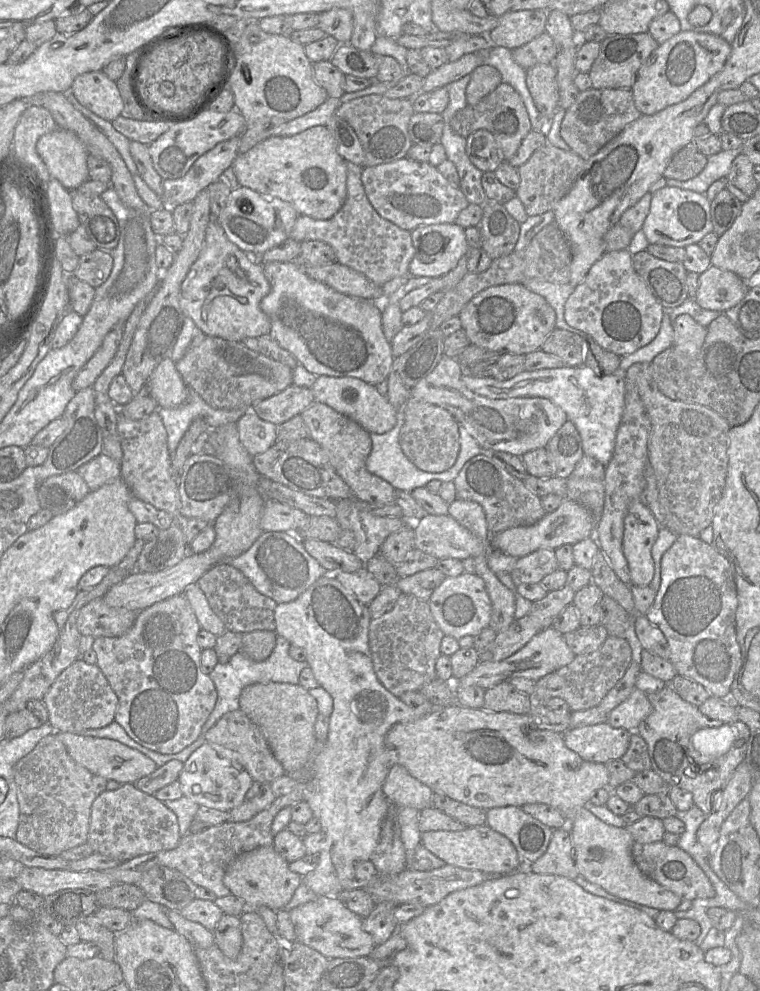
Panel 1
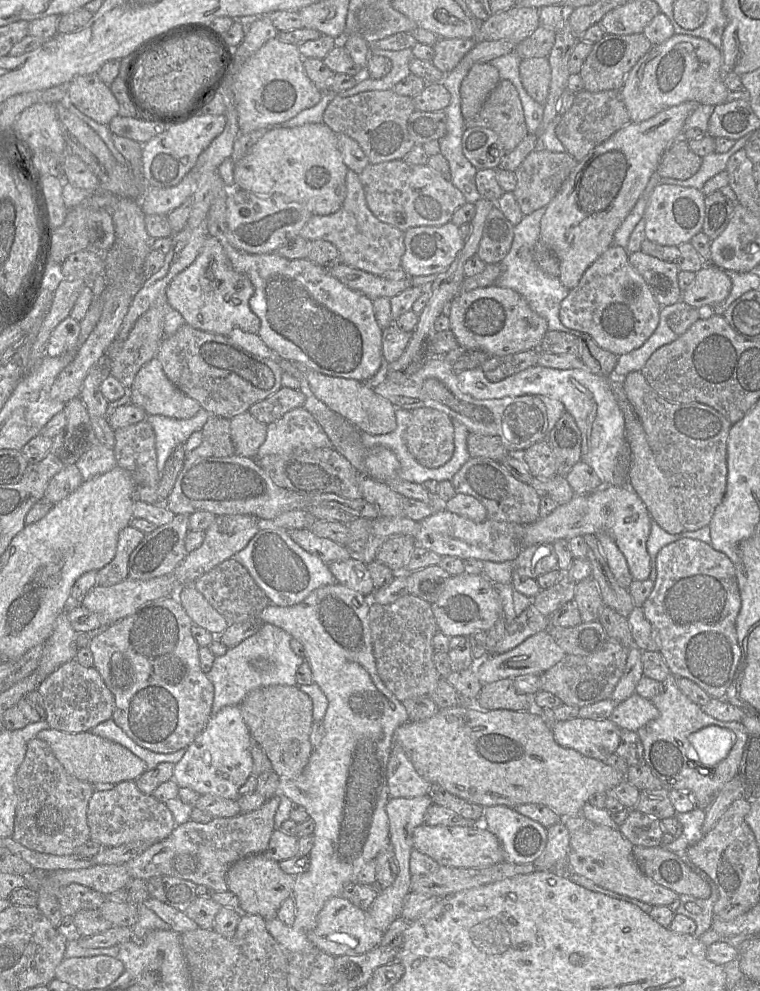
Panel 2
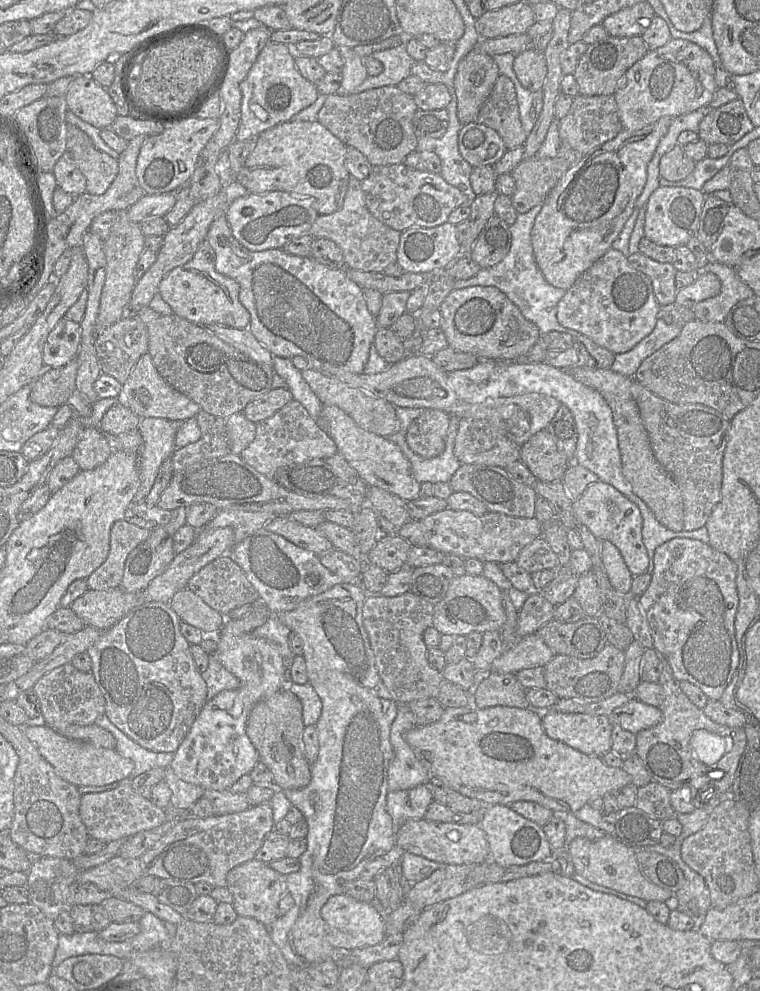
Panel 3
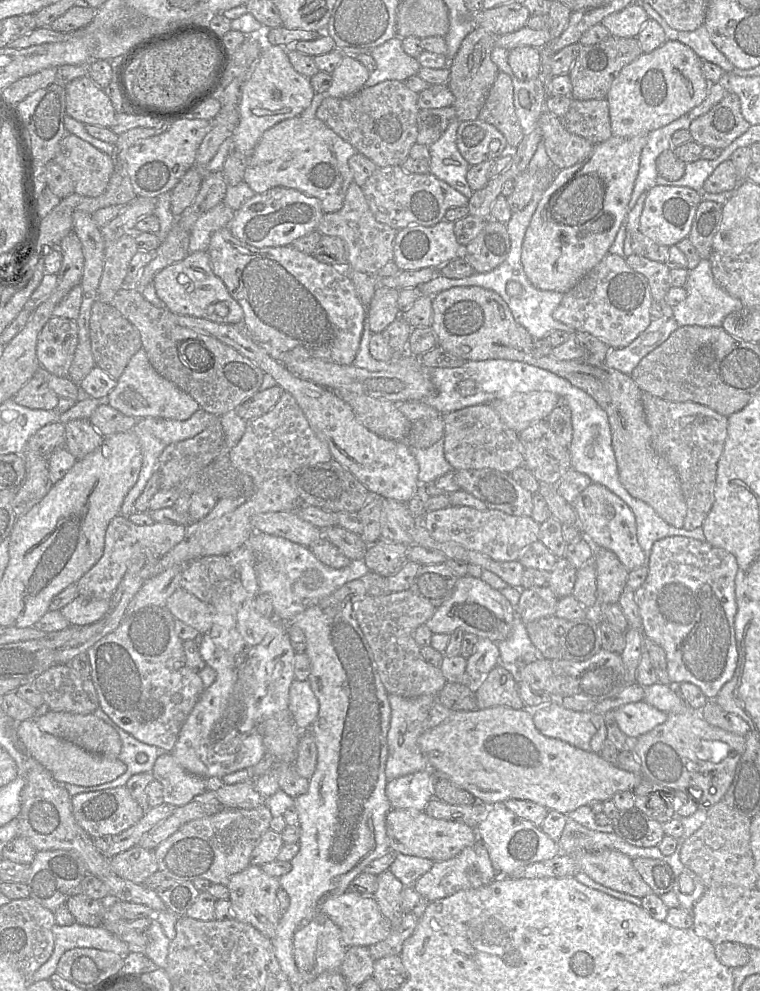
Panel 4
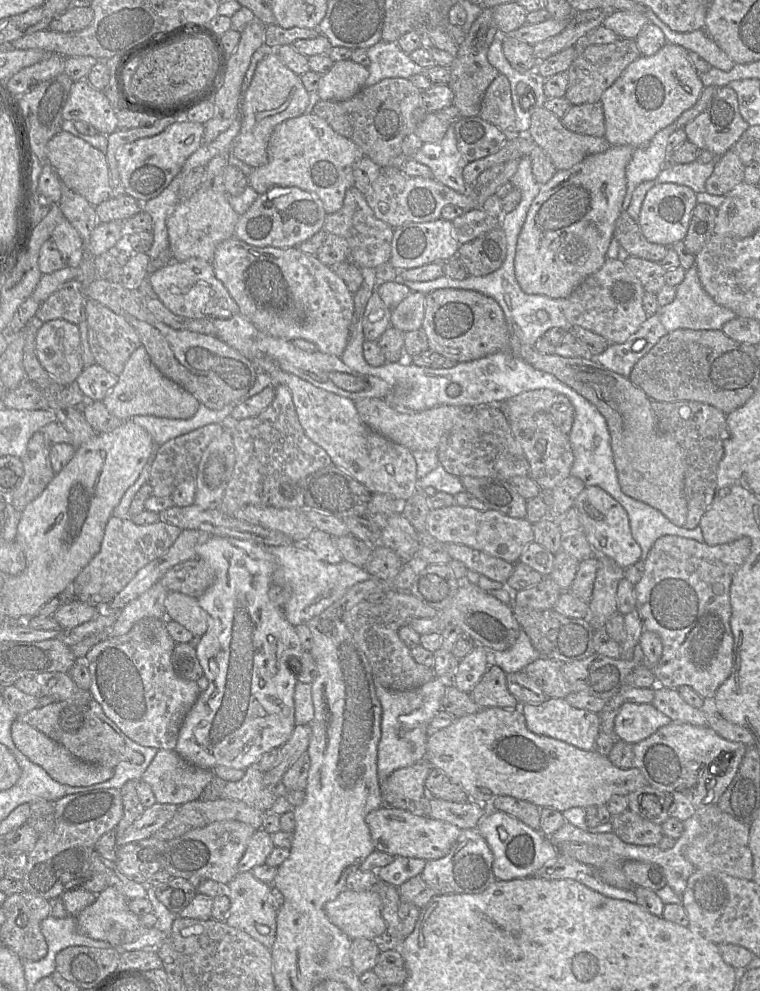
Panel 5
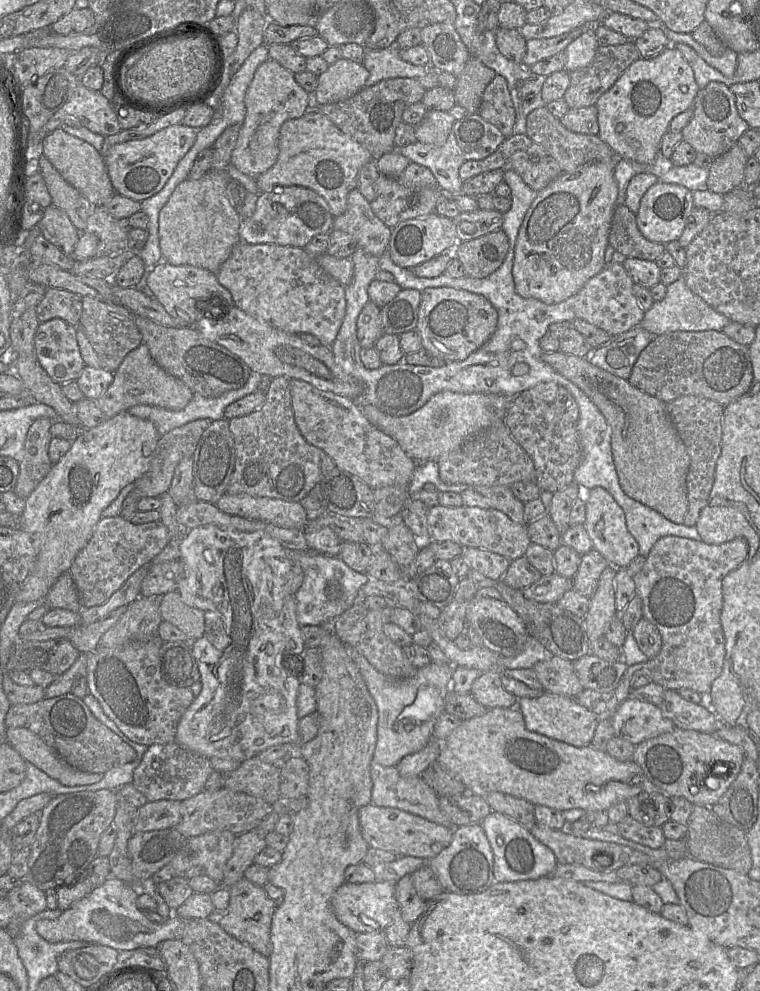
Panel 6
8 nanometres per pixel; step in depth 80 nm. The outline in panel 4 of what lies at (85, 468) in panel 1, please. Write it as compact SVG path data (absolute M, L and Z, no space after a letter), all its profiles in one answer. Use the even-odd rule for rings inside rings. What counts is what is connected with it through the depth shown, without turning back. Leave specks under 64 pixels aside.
M75 419L65 423L65 430L64 446L77 460L95 451L105 437L86 419Z

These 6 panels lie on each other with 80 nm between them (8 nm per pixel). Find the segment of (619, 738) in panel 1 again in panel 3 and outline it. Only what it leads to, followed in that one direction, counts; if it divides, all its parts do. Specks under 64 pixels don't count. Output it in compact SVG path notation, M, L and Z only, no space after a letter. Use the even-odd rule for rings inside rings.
M545 710L541 721L546 734L589 756L603 757L612 747L612 722L606 715Z

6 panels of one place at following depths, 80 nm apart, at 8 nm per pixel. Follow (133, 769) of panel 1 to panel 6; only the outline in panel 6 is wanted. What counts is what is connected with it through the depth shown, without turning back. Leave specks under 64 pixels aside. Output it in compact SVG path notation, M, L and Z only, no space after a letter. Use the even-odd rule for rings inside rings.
M24 727L8 728L7 743L27 762L65 786L89 785L103 778L100 773L87 773L70 766L39 736Z

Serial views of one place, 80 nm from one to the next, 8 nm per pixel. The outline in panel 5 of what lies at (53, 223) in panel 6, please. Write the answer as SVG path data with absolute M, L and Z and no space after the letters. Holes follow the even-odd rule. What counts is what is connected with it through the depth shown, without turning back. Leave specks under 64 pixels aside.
M65 216L52 232L51 240L57 245L66 267L77 267L81 264L84 259L84 242Z

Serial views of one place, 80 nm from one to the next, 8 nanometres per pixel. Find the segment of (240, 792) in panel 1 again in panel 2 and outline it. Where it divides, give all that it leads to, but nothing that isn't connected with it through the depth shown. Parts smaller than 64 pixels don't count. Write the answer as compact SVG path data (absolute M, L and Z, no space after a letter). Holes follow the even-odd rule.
M240 705L226 706L211 715L204 729L188 745L181 760L174 764L172 778L179 787L190 788L200 795L238 799L239 788L252 775L251 745L252 738Z

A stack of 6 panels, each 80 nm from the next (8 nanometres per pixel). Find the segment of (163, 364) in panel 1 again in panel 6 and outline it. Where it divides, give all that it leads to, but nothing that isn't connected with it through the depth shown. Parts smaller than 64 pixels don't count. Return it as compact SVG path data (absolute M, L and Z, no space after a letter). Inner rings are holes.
M142 342L127 354L114 371L112 383L96 399L96 404L108 418L111 418L136 405L151 405L172 411L182 410L190 402L192 396L193 391L180 379L162 369L150 355L148 347Z

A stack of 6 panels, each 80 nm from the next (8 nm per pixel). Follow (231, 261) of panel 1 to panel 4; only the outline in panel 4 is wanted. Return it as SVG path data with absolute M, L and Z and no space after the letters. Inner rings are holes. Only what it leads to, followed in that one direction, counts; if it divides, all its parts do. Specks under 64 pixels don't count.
M208 251L190 253L183 260L167 266L155 275L152 284L166 308L174 314L205 318L221 324L243 324L243 309L231 296L223 281L213 273Z

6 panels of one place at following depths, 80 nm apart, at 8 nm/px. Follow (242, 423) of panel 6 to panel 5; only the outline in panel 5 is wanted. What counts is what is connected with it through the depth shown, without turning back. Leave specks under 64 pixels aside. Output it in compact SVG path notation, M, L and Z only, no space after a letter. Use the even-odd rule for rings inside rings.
M273 386L275 397L271 404L254 417L238 420L231 432L235 464L218 509L233 517L247 505L304 509L305 478L332 464L327 452L306 436L289 388Z

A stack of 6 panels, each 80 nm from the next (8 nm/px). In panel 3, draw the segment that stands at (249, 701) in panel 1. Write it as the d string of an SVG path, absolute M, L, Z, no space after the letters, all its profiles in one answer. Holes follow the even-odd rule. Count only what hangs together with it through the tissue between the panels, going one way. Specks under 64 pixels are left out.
M288 688L261 700L250 712L246 726L247 735L259 754L259 761L271 770L276 789L301 789L311 780L311 765L303 751L304 728L302 704Z

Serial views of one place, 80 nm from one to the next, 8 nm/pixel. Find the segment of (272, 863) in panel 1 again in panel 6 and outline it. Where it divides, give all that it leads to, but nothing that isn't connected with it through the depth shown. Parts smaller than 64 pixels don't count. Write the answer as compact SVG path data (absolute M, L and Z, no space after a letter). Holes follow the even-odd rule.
M245 878L240 879L228 889L230 903L226 913L219 919L219 925L232 937L269 958L273 951L271 925L277 907L275 902L267 895L262 886L258 886Z

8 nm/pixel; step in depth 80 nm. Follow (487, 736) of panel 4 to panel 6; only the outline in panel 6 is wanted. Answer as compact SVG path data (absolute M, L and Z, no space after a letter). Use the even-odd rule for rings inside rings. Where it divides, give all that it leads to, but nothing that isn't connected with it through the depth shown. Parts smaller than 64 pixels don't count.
M518 701L508 708L491 708L484 715L462 720L461 724L440 742L437 760L464 784L468 793L485 796L497 791L525 799L533 805L543 805L558 811L607 811L611 806L626 802L641 792L660 791L633 760L621 762L592 745L576 747L529 731L525 726L523 714L518 709Z

